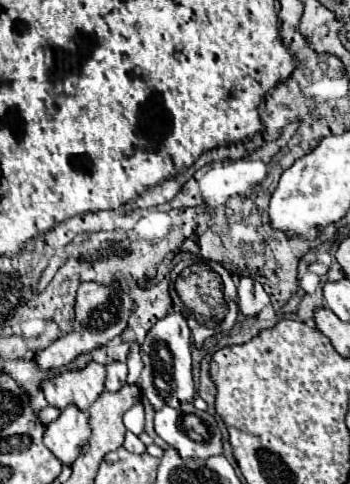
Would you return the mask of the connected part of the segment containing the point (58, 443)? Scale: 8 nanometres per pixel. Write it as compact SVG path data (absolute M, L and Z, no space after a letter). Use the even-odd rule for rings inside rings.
M66 407L58 421L50 423L44 431L44 445L58 457L62 467L76 461L80 449L88 443L88 413Z

